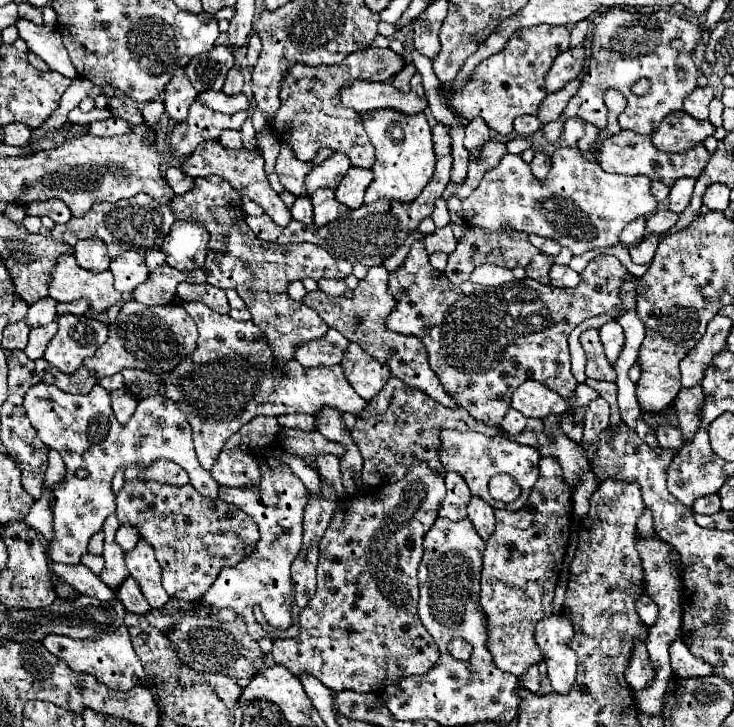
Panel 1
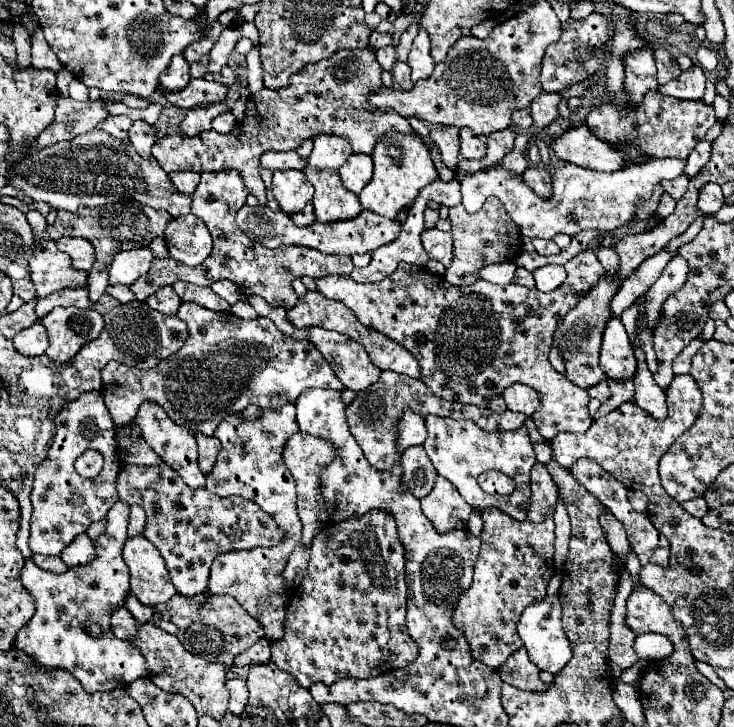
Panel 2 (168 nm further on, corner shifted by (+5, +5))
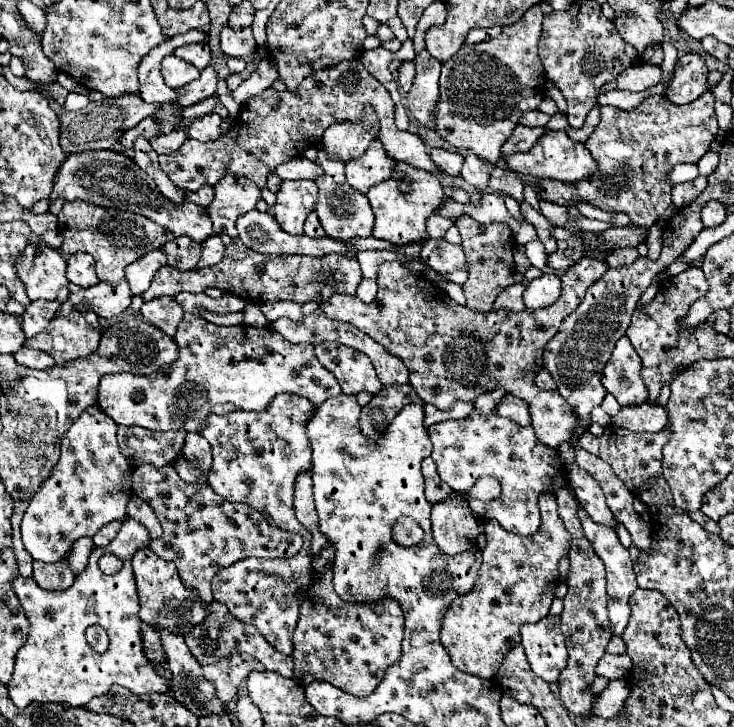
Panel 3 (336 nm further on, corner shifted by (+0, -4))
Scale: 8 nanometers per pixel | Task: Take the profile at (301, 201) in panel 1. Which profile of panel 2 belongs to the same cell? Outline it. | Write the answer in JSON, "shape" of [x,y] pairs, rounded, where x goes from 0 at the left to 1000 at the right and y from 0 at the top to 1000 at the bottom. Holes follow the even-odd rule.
{"shape":[[[421,276],[418,282],[416,282],[416,287],[413,290],[407,290],[407,293],[402,293],[399,298],[399,307],[402,309],[407,309],[407,312],[416,312],[416,309],[424,309],[426,304],[429,304],[429,293],[426,293],[426,279]]]}

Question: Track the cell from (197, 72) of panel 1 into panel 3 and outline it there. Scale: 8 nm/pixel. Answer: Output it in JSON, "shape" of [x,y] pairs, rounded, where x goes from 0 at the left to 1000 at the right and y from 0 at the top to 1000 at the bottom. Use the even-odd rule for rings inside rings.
{"shape":[[[256,61],[256,63],[245,63],[245,66],[237,69],[237,77],[245,77],[248,83],[259,85],[270,96],[278,96],[286,88],[286,83],[289,83],[283,61]]]}

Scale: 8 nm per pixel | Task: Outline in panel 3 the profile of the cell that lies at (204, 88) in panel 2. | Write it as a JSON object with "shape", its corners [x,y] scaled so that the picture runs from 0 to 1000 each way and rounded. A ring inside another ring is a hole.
{"shape":[[[270,41],[243,47],[243,50],[234,50],[226,61],[218,61],[215,66],[210,66],[199,80],[193,80],[193,85],[188,91],[193,138],[207,140],[207,143],[232,143],[232,146],[237,146],[240,143],[237,135],[243,135],[243,124],[223,116],[223,107],[218,102],[218,85],[226,74],[234,74],[240,69],[240,63],[281,58],[283,52],[286,52],[283,44],[270,44]]]}

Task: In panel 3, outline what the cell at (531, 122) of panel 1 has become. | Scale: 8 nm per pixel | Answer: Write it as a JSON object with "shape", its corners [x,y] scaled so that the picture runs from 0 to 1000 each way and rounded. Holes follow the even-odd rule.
{"shape":[[[725,151],[725,154],[711,157],[708,171],[711,171],[711,173],[719,173],[719,176],[733,176],[733,173],[744,173],[747,165],[749,165],[747,157],[738,157],[736,151]]]}

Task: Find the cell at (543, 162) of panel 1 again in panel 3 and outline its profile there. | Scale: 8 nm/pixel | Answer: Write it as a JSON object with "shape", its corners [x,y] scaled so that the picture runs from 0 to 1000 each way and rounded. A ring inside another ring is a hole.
{"shape":[[[711,278],[708,281],[708,286],[711,286],[711,294],[714,294],[714,300],[717,300],[717,305],[722,305],[728,314],[730,314],[730,319],[733,319],[733,327],[738,330],[738,336],[744,338],[744,349],[752,349],[752,347],[757,347],[760,341],[757,341],[757,327],[752,325],[752,316],[755,316],[755,308],[736,292],[736,289],[730,289],[730,286],[725,286],[719,278]]]}

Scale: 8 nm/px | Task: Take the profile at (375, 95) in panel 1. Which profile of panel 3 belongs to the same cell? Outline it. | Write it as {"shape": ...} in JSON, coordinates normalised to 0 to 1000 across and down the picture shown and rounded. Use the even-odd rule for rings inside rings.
{"shape":[[[725,8],[711,28],[700,36],[687,36],[684,47],[654,61],[632,61],[619,80],[602,88],[599,105],[599,138],[591,151],[591,182],[610,193],[621,204],[640,204],[649,215],[676,223],[684,212],[684,198],[695,190],[708,160],[719,151],[730,151],[741,138],[741,91],[733,80],[733,58],[738,55],[738,14]]]}

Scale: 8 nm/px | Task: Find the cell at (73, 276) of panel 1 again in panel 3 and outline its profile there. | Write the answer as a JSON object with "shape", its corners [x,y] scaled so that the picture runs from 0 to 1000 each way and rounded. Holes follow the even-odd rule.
{"shape":[[[38,336],[22,358],[22,371],[41,413],[76,413],[87,418],[95,407],[90,358],[82,344]]]}

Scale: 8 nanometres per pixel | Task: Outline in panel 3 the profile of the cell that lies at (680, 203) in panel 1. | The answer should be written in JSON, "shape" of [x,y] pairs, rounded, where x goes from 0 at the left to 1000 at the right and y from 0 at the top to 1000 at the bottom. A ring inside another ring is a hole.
{"shape":[[[962,209],[962,212],[948,223],[948,228],[951,228],[951,234],[954,234],[956,242],[967,242],[967,239],[975,234],[975,228],[978,228],[978,212]]]}

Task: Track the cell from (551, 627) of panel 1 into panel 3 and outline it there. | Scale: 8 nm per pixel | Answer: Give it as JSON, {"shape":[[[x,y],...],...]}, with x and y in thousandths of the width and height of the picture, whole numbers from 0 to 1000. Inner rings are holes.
{"shape":[[[747,845],[730,858],[714,858],[708,872],[728,927],[744,938],[757,938],[774,913],[768,872],[763,867],[763,847]]]}

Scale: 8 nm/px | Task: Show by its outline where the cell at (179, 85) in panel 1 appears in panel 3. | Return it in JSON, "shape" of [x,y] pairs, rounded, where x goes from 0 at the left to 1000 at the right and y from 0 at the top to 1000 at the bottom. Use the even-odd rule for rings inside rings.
{"shape":[[[226,77],[221,83],[221,105],[232,121],[248,121],[248,118],[259,116],[262,110],[267,110],[272,105],[272,99],[262,88],[256,88],[240,77]]]}

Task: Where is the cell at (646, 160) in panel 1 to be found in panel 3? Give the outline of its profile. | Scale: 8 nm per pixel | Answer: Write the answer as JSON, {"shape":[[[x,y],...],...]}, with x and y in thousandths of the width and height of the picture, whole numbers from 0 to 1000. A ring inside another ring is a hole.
{"shape":[[[744,182],[725,201],[722,209],[687,215],[687,220],[692,223],[692,228],[698,234],[703,234],[708,239],[719,239],[719,242],[728,242],[728,245],[752,245],[752,248],[763,248],[763,250],[798,248],[798,245],[804,245],[804,239],[815,237],[815,228],[812,228],[807,212],[801,212],[796,195],[782,195],[768,182]]]}

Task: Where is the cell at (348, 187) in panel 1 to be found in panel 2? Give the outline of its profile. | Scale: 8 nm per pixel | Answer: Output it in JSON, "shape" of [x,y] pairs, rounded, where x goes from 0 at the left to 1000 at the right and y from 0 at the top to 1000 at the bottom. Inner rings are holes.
{"shape":[[[481,210],[462,232],[467,254],[486,268],[505,249],[505,238],[508,238],[508,221],[505,213],[497,210]]]}

